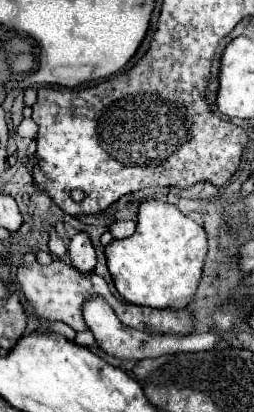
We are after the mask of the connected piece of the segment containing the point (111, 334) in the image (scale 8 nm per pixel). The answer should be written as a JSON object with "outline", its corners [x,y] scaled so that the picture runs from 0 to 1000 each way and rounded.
{"outline":[[[354,721],[331,735],[331,774],[339,774],[339,789],[354,794],[354,803],[370,808],[386,842],[409,857],[425,857],[441,867],[465,867],[465,871],[535,871],[535,876],[551,876],[551,871],[575,871],[575,867],[622,867],[622,862],[693,857],[693,852],[819,852],[819,847],[843,847],[866,833],[866,818],[850,808],[835,808],[835,803],[772,808],[772,813],[701,823],[701,818],[677,818],[677,813],[669,818],[638,818],[638,813],[606,818],[591,808],[512,799],[457,769],[441,745],[394,721]]]}

